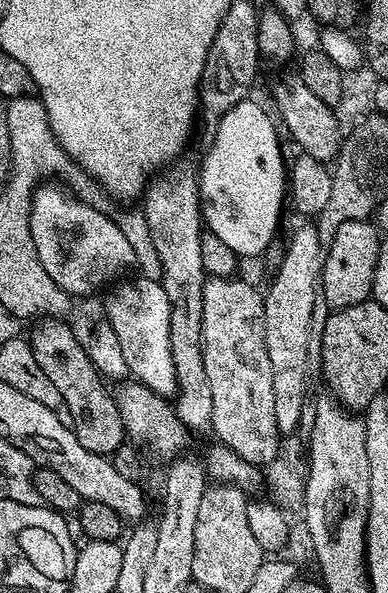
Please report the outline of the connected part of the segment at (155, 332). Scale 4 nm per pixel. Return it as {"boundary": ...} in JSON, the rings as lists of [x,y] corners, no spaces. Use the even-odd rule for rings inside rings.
{"boundary":[[[141,275],[135,280],[128,280],[121,282],[126,284],[118,283],[112,289],[114,292],[110,294],[109,305],[105,308],[106,314],[109,315],[106,316],[107,322],[115,330],[119,346],[123,346],[123,358],[127,358],[130,373],[156,396],[176,397],[177,379],[169,345],[171,306],[167,302],[167,294],[160,280],[149,281]]]}

